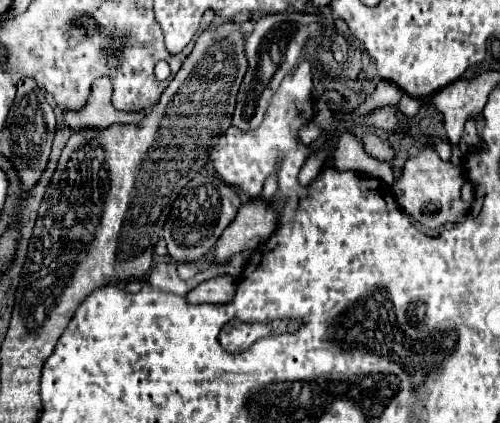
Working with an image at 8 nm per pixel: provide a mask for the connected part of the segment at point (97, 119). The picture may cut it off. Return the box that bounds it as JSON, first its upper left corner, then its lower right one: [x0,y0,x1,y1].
[65,77,147,131]

